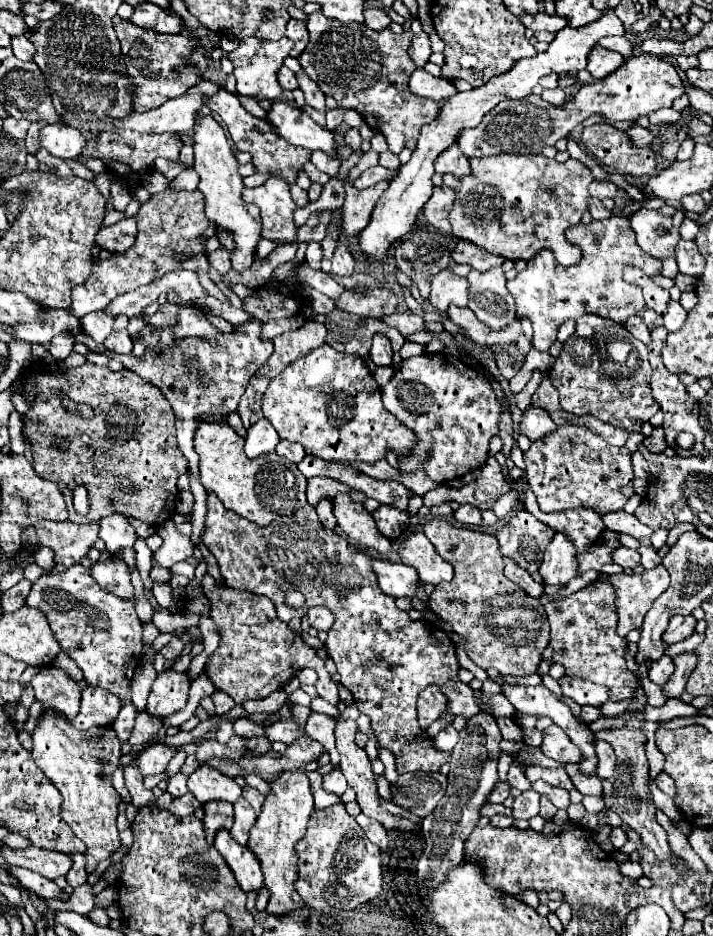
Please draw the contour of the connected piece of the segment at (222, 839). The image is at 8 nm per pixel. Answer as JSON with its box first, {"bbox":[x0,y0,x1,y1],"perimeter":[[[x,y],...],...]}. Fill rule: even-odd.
{"bbox":[213,829,263,891],"perimeter":[[[221,829],[217,833],[217,839],[213,843],[217,851],[223,855],[227,865],[231,867],[237,883],[243,887],[243,891],[259,891],[263,885],[261,865],[257,863],[257,857],[247,847],[241,847],[229,831]]]}

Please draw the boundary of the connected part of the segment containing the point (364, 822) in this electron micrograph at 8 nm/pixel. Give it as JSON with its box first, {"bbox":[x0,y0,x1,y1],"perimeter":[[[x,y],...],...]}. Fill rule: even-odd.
{"bbox":[355,813,387,851],"perimeter":[[[359,813],[355,819],[363,827],[365,835],[369,837],[369,841],[375,843],[381,851],[385,851],[387,849],[387,831],[385,831],[385,827],[379,821],[375,821],[375,819],[371,819],[371,817],[363,815],[363,813]]]}

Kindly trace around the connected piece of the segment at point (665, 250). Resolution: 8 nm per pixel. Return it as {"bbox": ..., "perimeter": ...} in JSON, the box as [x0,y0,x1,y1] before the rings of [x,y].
{"bbox":[631,209,681,259],"perimeter":[[[641,209],[631,217],[631,227],[637,233],[639,247],[655,259],[673,257],[675,245],[681,235],[679,229],[673,227],[671,217],[663,217],[659,211]]]}

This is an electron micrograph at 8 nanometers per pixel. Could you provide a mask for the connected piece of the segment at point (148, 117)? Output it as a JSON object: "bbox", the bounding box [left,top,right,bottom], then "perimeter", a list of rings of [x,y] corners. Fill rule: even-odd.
{"bbox":[121,81,219,133],"perimeter":[[[199,81],[195,87],[191,87],[185,95],[163,103],[161,107],[155,107],[153,111],[129,115],[121,121],[121,127],[125,129],[135,129],[139,133],[163,133],[163,131],[181,131],[187,133],[193,127],[193,117],[199,107],[203,107],[205,99],[203,93],[207,91],[215,93],[219,89],[217,83],[211,81]]]}

